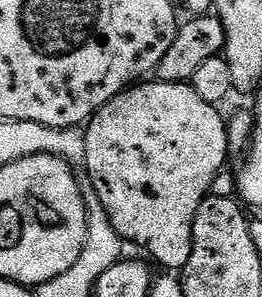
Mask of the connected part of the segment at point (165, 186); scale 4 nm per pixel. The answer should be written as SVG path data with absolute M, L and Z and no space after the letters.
M139 83L105 103L87 122L85 132L86 180L93 183L117 235L144 249L156 266L181 271L189 263L191 232L197 211L211 192L216 176L224 172L229 158L228 122L214 105L205 103L190 84Z

